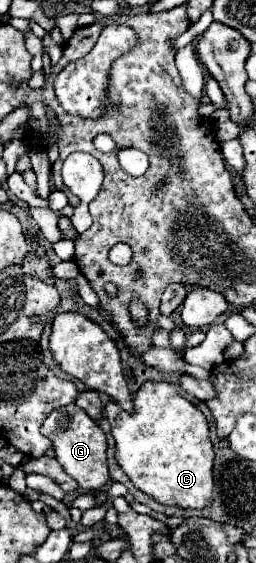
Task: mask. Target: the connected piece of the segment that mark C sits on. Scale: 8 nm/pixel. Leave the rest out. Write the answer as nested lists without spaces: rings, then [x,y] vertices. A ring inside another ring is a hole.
[[[146,382],[134,398],[134,414],[124,412],[116,402],[108,402],[106,418],[112,426],[112,436],[116,440],[116,462],[138,490],[142,490],[160,504],[178,508],[202,510],[212,502],[214,446],[210,442],[206,416],[192,402],[182,398],[172,384]]]

